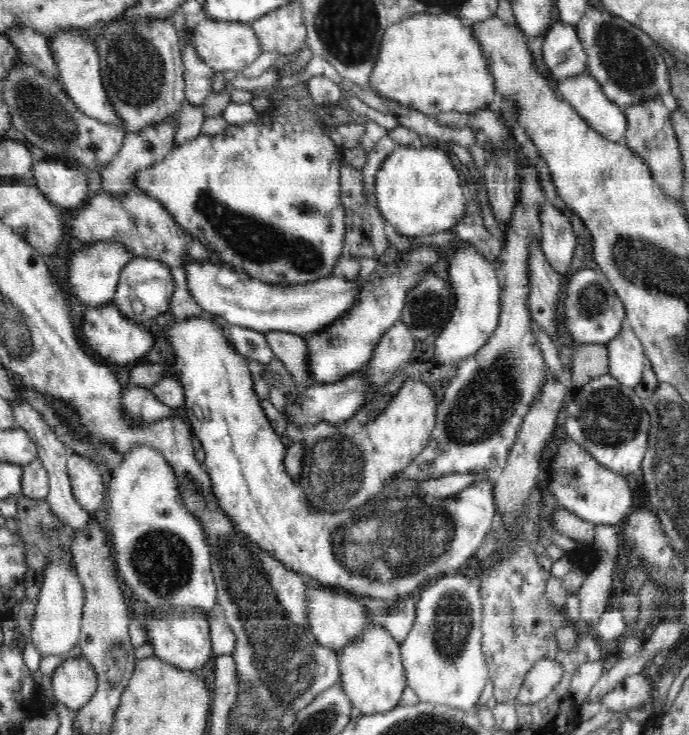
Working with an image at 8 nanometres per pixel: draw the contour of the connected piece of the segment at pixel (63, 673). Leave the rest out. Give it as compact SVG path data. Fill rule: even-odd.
M83 654L65 659L51 679L54 698L74 712L89 703L97 690L96 671Z

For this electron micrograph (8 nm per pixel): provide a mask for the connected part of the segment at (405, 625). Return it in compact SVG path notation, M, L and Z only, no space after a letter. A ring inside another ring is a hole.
M413 595L410 600L387 606L384 627L400 644L414 624L416 604L417 597Z

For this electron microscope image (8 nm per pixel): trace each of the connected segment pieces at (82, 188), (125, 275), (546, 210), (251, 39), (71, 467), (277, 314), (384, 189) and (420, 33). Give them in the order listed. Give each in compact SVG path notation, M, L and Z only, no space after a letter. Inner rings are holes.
M44 158L33 164L33 170L39 192L56 208L73 209L86 203L91 182L79 168L63 164L63 160L46 162Z
M136 256L122 268L113 302L117 306L117 310L126 319L144 324L150 318L156 318L156 316L160 316L160 314L169 309L168 306L170 306L170 297L172 296L174 285L172 273L163 262L153 258ZM132 300L140 300L144 304L144 312L139 315L134 313L136 310L132 310Z
M548 201L539 210L539 223L544 256L556 271L564 274L572 264L576 248L576 234L570 219Z
M206 18L189 29L189 44L203 62L210 66L214 72L234 71L241 73L244 69L256 62L263 53L262 46L250 23L228 23L226 20L211 20Z
M71 452L68 454L67 470L78 504L92 515L100 514L105 503L105 486L98 465Z
M204 259L186 260L184 268L191 298L206 314L214 314L227 326L251 328L263 333L293 332L305 337L346 315L357 304L362 283L365 283L358 278L346 280L332 274L314 282L277 286Z
M425 141L420 148L396 145L379 166L375 175L379 214L404 238L453 231L464 218L467 201L450 155L431 141Z
M451 12L444 14L414 14L398 20L386 28L376 57L369 84L376 94L390 98L397 104L409 106L426 116L436 117L440 112L460 112L471 114L486 106L495 105L496 96L493 87L493 76L488 71L486 57L481 46L474 39L471 26L464 26L459 16Z

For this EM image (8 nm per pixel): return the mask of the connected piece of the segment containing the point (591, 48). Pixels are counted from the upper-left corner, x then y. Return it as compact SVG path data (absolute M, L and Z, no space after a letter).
M589 7L575 27L587 55L588 72L601 84L606 96L617 105L625 108L670 92L667 74L671 60L655 40L637 26L604 9Z

